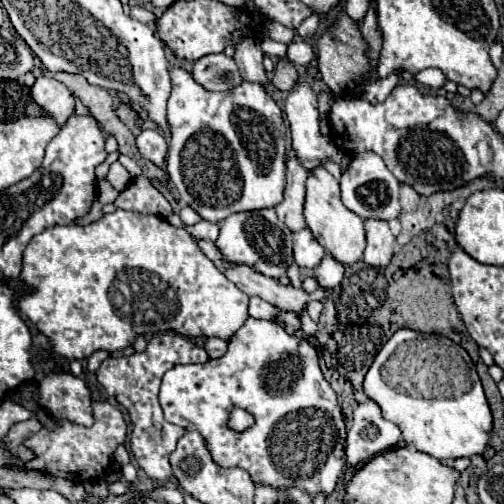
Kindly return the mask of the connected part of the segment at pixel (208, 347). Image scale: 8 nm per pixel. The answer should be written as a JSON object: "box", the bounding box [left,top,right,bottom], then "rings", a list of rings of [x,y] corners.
{"box":[204,338,228,358],"rings":[[[208,338],[204,344],[204,350],[208,352],[210,358],[220,358],[224,356],[224,350],[228,348],[228,342],[222,338]]]}

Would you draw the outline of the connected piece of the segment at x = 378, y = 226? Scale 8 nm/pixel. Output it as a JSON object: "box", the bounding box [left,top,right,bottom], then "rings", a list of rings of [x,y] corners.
{"box":[364,218,396,268],"rings":[[[368,218],[364,222],[364,228],[366,228],[366,242],[368,242],[364,250],[364,262],[376,268],[388,266],[388,262],[392,260],[394,248],[396,248],[396,238],[390,232],[388,222]]]}

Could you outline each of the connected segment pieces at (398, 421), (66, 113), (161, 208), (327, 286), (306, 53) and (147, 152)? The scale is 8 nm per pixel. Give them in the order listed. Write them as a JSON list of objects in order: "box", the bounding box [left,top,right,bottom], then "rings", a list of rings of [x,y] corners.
[{"box":[364,328,492,460],"rings":[[[400,328],[376,354],[370,370],[364,376],[364,392],[382,410],[382,416],[402,430],[408,446],[430,454],[438,460],[456,460],[462,456],[482,454],[492,432],[492,412],[486,402],[480,378],[468,352],[446,336],[424,334],[410,328]]]},{"box":[32,76,76,126],"rings":[[[40,76],[32,86],[32,98],[60,126],[74,114],[74,104],[76,104],[74,94],[54,78]]]},{"box":[114,176,172,218],"rings":[[[146,176],[132,178],[128,188],[118,194],[114,204],[116,208],[122,208],[122,210],[154,214],[160,218],[168,218],[172,214],[170,202],[162,196],[162,192]]]},{"box":[314,254,344,290],"rings":[[[330,254],[324,256],[320,266],[314,270],[314,280],[324,290],[334,290],[340,284],[340,278],[344,276],[344,266],[340,266]]]},{"box":[286,40,314,66],"rings":[[[294,40],[292,44],[288,44],[286,58],[288,58],[290,62],[294,62],[294,64],[308,66],[310,60],[314,58],[314,52],[312,52],[312,46],[310,46],[306,40]]]},{"box":[136,130,168,166],"rings":[[[142,130],[140,136],[136,138],[136,144],[138,144],[140,154],[146,160],[154,162],[156,166],[164,166],[168,144],[166,144],[166,138],[158,130]]]}]

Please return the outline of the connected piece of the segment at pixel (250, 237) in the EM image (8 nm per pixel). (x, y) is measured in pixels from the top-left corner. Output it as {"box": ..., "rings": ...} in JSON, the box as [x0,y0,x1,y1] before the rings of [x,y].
{"box":[214,208,294,278],"rings":[[[274,208],[238,212],[238,214],[228,216],[220,224],[220,236],[214,244],[222,252],[226,262],[252,266],[256,272],[260,272],[268,278],[286,276],[288,266],[294,262],[292,260],[292,232],[284,226],[284,222],[278,220]]]}

